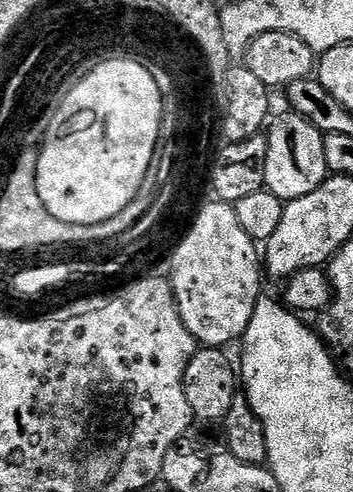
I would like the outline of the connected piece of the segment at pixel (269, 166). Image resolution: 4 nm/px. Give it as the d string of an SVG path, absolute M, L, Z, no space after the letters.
M287 115L269 125L266 136L268 158L264 162L265 191L276 194L276 198L284 202L312 194L312 190L316 190L328 178L324 133L302 116Z

